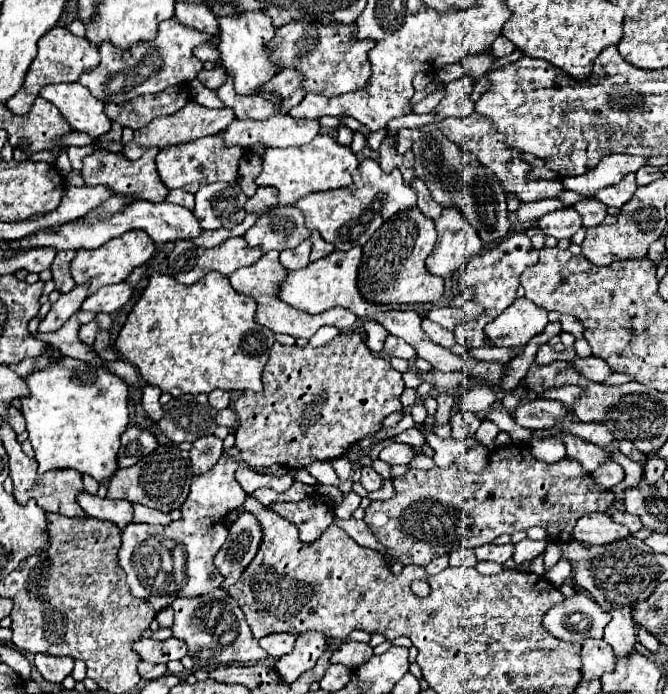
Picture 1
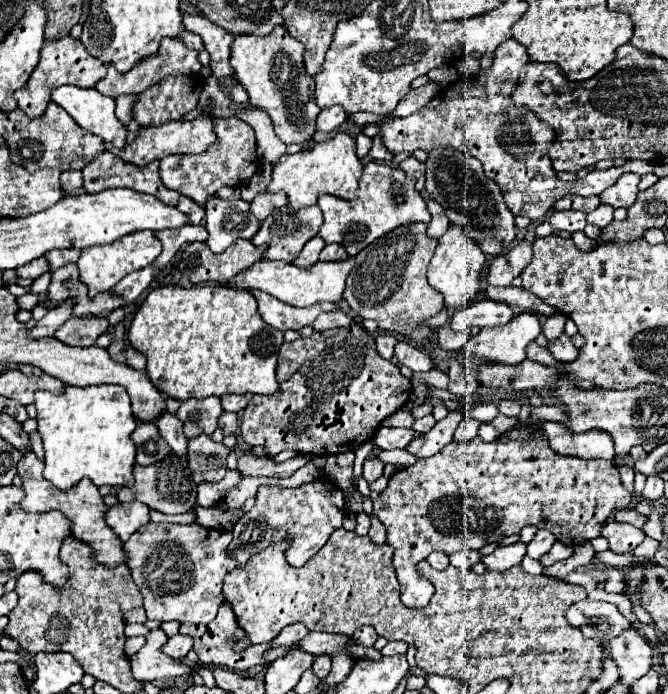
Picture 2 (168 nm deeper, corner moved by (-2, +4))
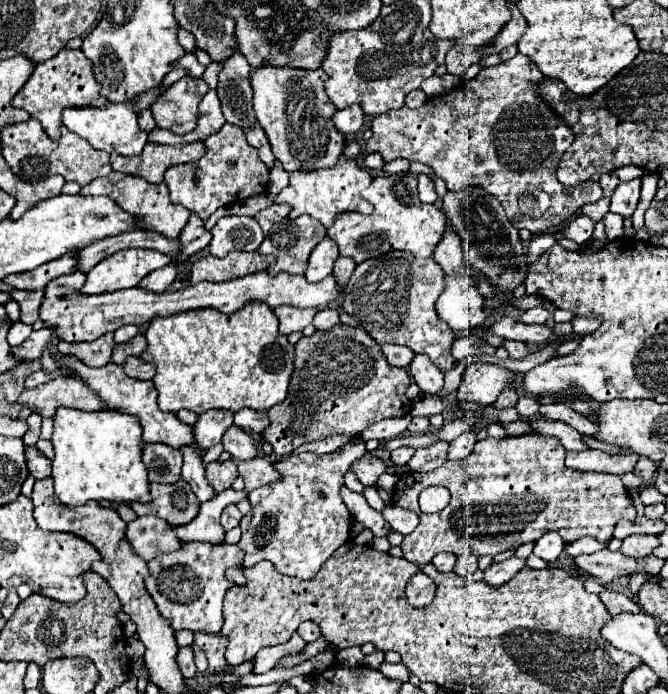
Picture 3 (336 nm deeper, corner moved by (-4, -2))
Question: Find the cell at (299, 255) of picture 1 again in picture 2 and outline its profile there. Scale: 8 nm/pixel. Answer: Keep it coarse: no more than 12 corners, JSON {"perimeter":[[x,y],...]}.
{"perimeter":[[311,238],[299,256],[295,266],[307,268],[315,264],[321,248],[325,246],[323,238]]}

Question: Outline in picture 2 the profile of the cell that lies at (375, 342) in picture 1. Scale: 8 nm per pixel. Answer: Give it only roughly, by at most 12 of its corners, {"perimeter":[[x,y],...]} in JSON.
{"perimeter":[[375,336],[377,352],[391,360],[397,336]]}

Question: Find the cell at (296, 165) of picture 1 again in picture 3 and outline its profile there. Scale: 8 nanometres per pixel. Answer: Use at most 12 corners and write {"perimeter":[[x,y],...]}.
{"perimeter":[[345,156],[293,172],[275,202],[329,228],[341,212],[371,214],[373,176]]}

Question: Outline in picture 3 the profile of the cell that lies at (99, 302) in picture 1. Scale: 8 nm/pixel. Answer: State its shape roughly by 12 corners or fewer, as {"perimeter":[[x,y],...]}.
{"perimeter":[[167,264],[145,276],[143,290],[165,292],[175,282],[175,266]]}

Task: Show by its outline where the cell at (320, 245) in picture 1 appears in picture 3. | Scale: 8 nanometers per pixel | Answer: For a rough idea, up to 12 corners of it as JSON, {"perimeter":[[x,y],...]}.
{"perimeter":[[337,258],[333,276],[339,292],[345,290],[355,262]]}

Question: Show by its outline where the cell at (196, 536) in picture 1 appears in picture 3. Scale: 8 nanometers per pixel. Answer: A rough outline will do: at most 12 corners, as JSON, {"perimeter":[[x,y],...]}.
{"perimeter":[[187,542],[145,586],[173,630],[217,634],[237,544]]}

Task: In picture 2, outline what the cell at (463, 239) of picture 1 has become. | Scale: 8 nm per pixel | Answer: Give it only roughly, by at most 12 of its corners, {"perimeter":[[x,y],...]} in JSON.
{"perimeter":[[451,224],[427,268],[445,306],[479,290],[483,250]]}

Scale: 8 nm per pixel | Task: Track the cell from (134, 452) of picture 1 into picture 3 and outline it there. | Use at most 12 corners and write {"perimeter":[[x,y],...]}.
{"perimeter":[[145,444],[151,482],[175,484],[183,454],[165,444]]}

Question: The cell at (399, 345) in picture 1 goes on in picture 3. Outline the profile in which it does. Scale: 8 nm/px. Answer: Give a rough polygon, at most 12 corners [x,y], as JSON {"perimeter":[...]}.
{"perimeter":[[425,354],[409,374],[425,394],[443,390],[443,372]]}

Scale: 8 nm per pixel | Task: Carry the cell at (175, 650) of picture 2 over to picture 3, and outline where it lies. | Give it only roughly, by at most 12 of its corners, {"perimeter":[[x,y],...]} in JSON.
{"perimeter":[[185,646],[177,654],[179,670],[185,678],[193,678],[197,668],[193,648]]}

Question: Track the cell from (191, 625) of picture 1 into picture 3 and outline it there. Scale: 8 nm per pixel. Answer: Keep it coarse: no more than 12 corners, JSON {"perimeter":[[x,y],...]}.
{"perimeter":[[195,632],[205,650],[209,672],[227,666],[223,636]]}

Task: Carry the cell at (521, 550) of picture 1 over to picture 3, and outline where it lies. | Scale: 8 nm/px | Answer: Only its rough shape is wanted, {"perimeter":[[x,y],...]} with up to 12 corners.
{"perimeter":[[557,532],[535,542],[533,554],[545,562],[559,558],[565,542]]}

